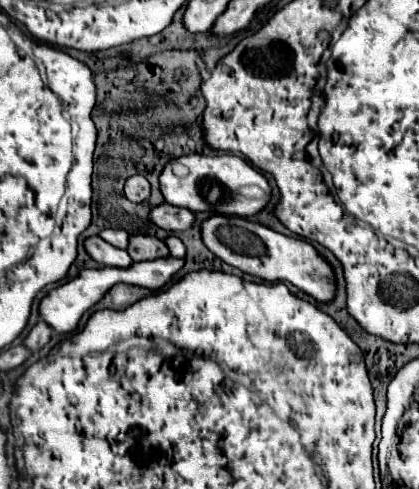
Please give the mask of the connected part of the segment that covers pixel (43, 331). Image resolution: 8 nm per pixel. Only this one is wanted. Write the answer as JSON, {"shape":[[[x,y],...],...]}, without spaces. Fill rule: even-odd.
{"shape":[[[37,322],[33,326],[33,330],[29,332],[29,336],[25,338],[23,346],[27,346],[31,352],[37,352],[37,350],[41,350],[49,342],[49,338],[51,338],[51,328],[41,324],[41,322]]]}

